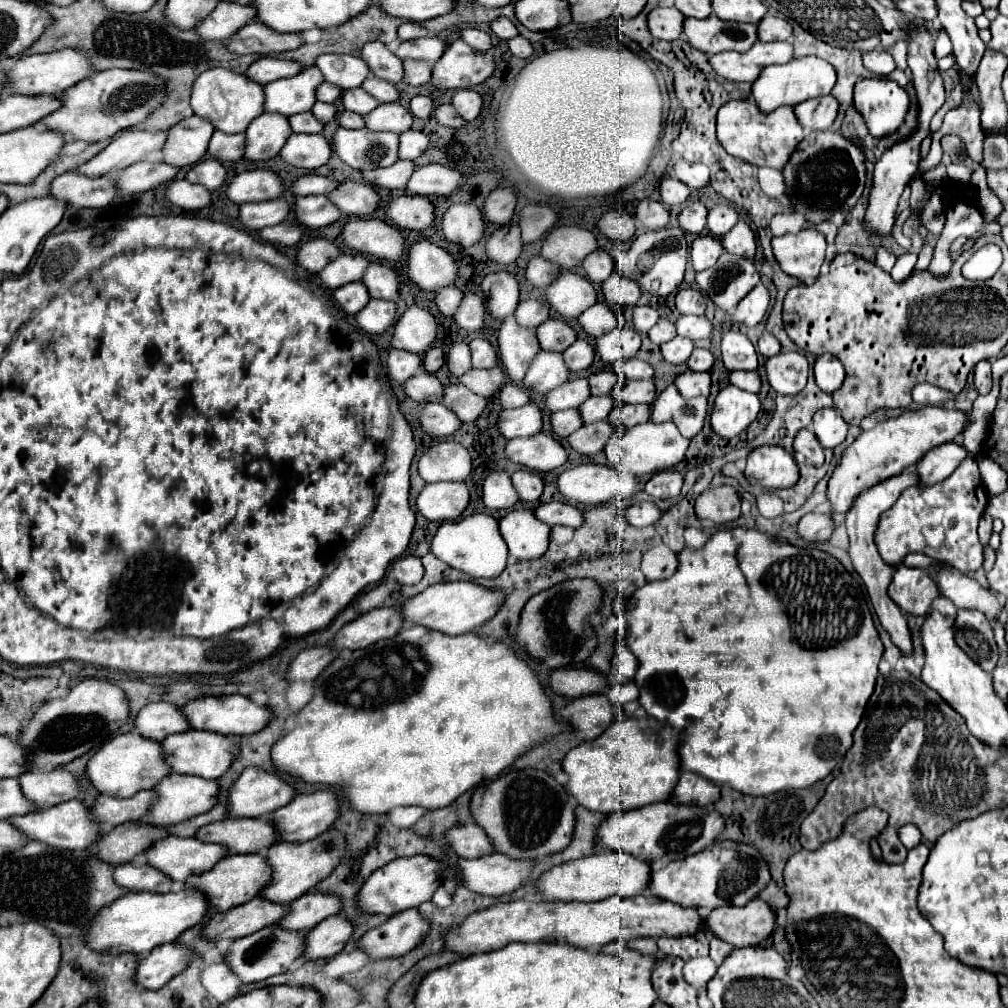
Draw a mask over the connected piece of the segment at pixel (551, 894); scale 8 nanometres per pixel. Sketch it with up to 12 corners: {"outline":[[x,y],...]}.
{"outline":[[619,851],[541,875],[549,901],[633,897],[651,867]]}

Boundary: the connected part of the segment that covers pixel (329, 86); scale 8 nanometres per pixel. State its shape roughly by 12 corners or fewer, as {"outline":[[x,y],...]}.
{"outline":[[321,83],[317,99],[335,103],[341,97],[341,89],[333,83]]}

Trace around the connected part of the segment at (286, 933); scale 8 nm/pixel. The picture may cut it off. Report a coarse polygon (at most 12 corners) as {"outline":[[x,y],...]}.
{"outline":[[271,925],[235,939],[225,961],[243,983],[285,973],[307,933]]}

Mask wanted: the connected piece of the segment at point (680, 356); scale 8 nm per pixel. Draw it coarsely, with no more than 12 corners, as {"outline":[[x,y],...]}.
{"outline":[[685,337],[661,345],[669,363],[685,363],[693,341]]}

